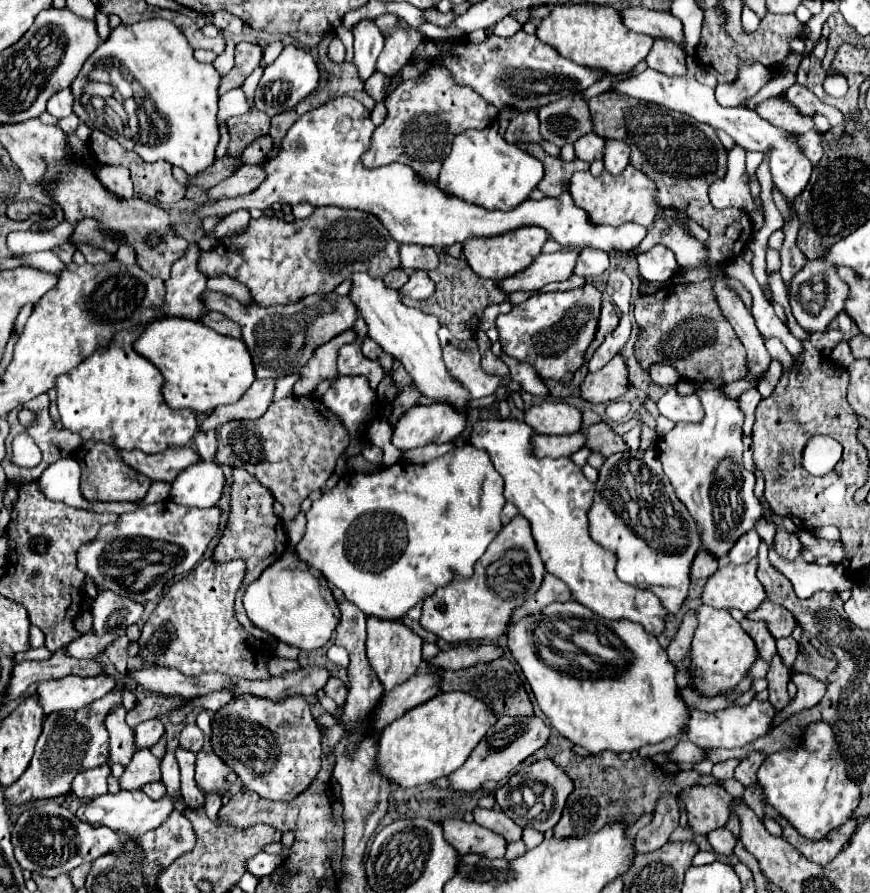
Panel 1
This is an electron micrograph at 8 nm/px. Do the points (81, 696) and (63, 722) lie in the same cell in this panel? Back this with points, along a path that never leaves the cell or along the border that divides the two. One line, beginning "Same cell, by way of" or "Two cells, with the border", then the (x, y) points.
Two cells, with the border (44, 717), (54, 713), (77, 711), (86, 708), (95, 700), (103, 698), (111, 690), (117, 688)

